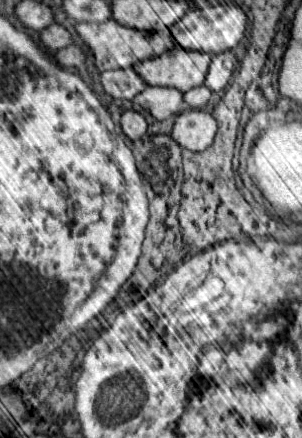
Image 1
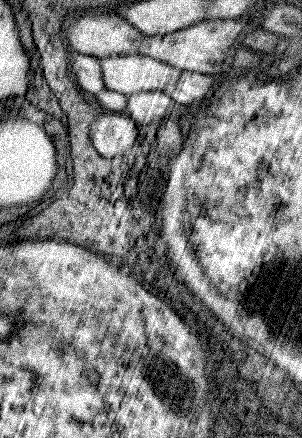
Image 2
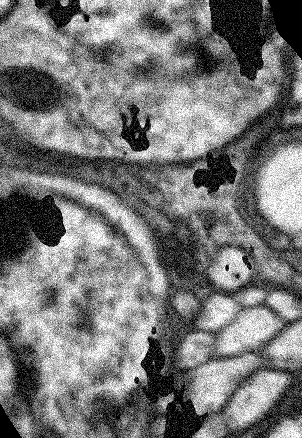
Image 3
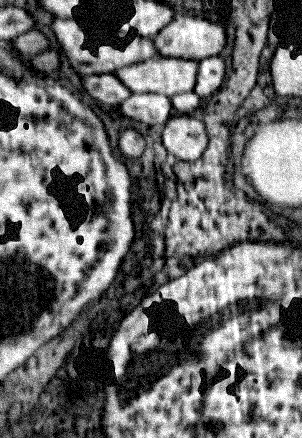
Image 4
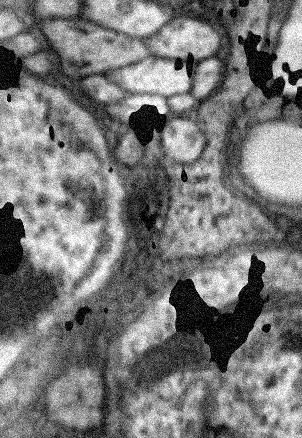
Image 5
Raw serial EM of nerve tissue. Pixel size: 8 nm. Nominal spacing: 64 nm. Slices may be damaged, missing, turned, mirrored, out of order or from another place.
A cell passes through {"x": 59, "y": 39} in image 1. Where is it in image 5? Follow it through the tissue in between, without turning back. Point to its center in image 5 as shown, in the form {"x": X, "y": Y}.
{"x": 24, "y": 44}

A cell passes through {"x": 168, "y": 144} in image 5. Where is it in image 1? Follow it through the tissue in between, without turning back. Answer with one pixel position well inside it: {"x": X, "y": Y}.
{"x": 195, "y": 130}

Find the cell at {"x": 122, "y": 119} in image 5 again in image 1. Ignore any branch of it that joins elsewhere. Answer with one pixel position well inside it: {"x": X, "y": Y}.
{"x": 161, "y": 103}

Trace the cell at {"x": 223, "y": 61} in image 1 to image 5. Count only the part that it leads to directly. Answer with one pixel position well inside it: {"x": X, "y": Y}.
{"x": 206, "y": 76}

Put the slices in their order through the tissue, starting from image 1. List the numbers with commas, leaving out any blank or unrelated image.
1, 3, 2, 4, 5

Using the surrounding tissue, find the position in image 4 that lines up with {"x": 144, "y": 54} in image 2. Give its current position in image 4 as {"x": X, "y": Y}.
{"x": 157, "y": 54}

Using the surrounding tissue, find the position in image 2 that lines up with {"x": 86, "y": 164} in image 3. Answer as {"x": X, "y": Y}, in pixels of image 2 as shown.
{"x": 173, "y": 300}

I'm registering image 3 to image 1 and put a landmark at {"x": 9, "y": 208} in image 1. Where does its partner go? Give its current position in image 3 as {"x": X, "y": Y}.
{"x": 38, "y": 307}

